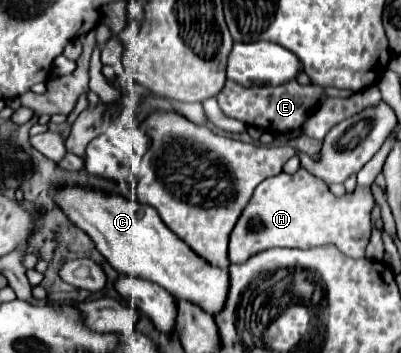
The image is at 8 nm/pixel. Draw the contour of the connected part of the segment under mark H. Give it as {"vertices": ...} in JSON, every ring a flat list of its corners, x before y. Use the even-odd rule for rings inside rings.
{"vertices":[[300,168,294,174,280,172,266,178,254,192,252,200,238,218,228,246,230,264,242,264,250,256,282,246,282,248,318,248,334,244,344,256,364,258,366,244,370,240,370,210,374,206,374,196,370,188,356,188,354,194,342,198,334,196,328,186]]}

